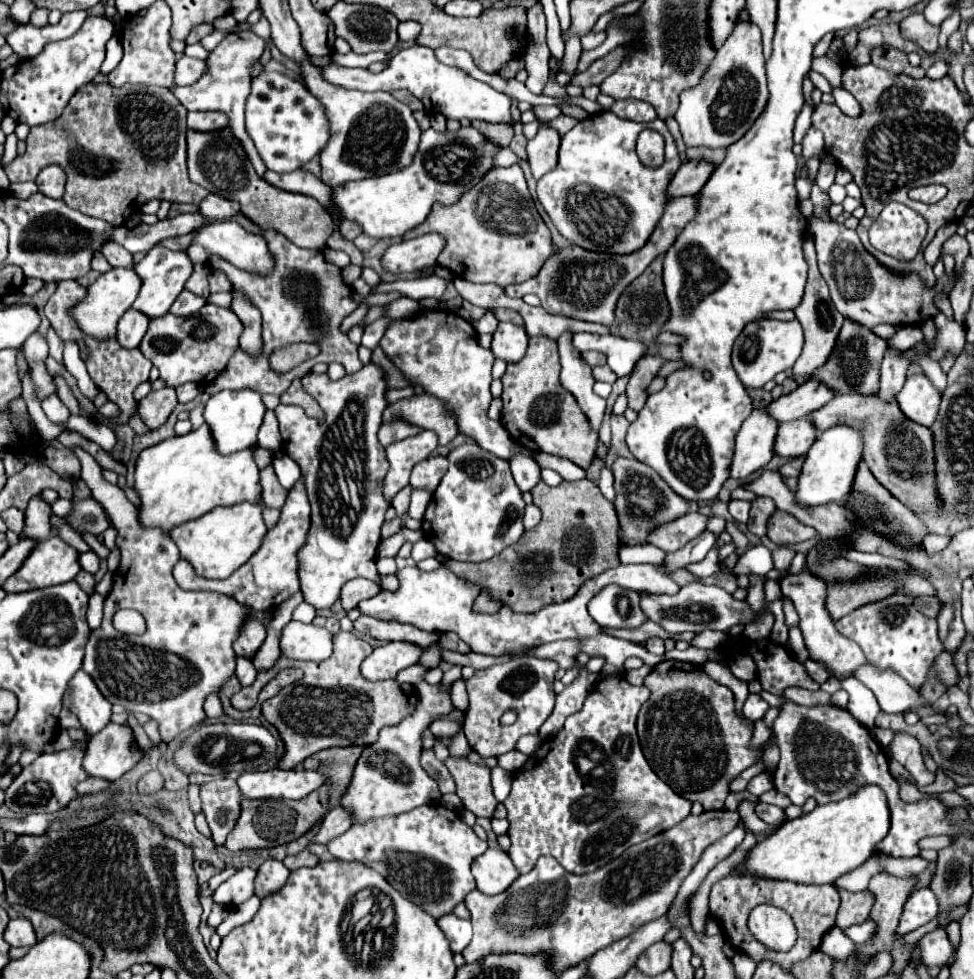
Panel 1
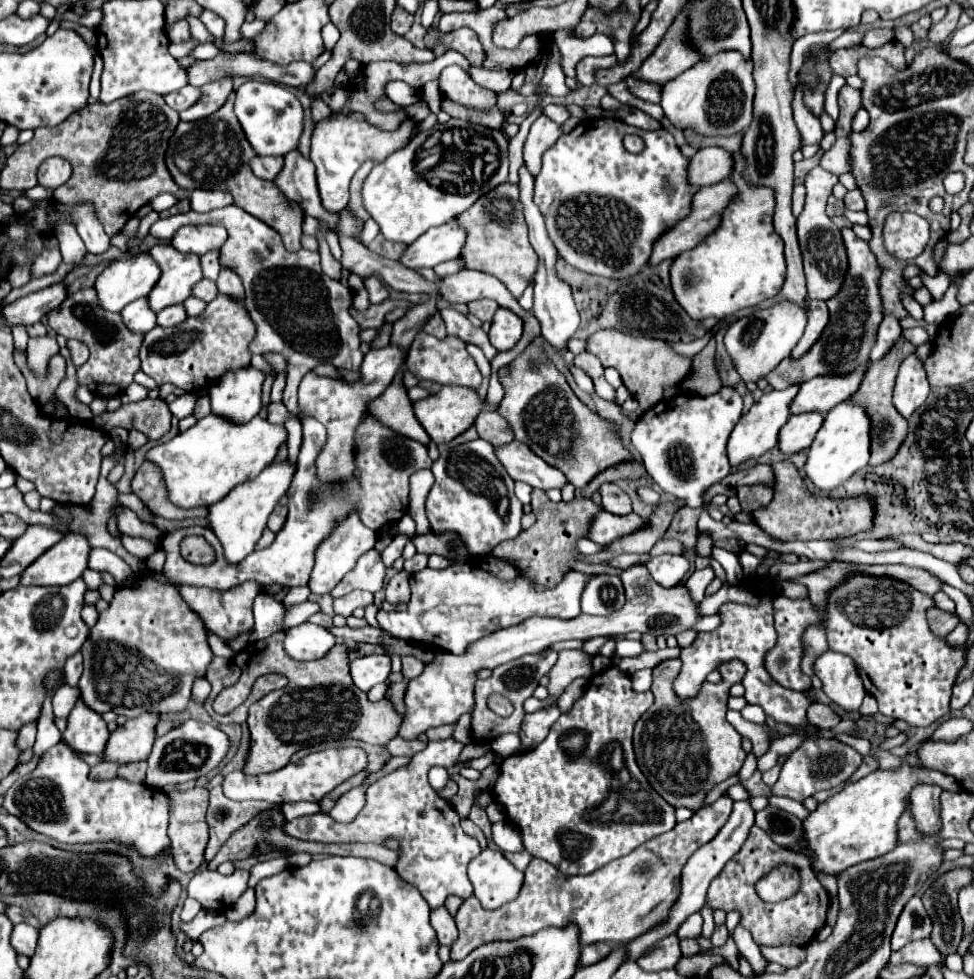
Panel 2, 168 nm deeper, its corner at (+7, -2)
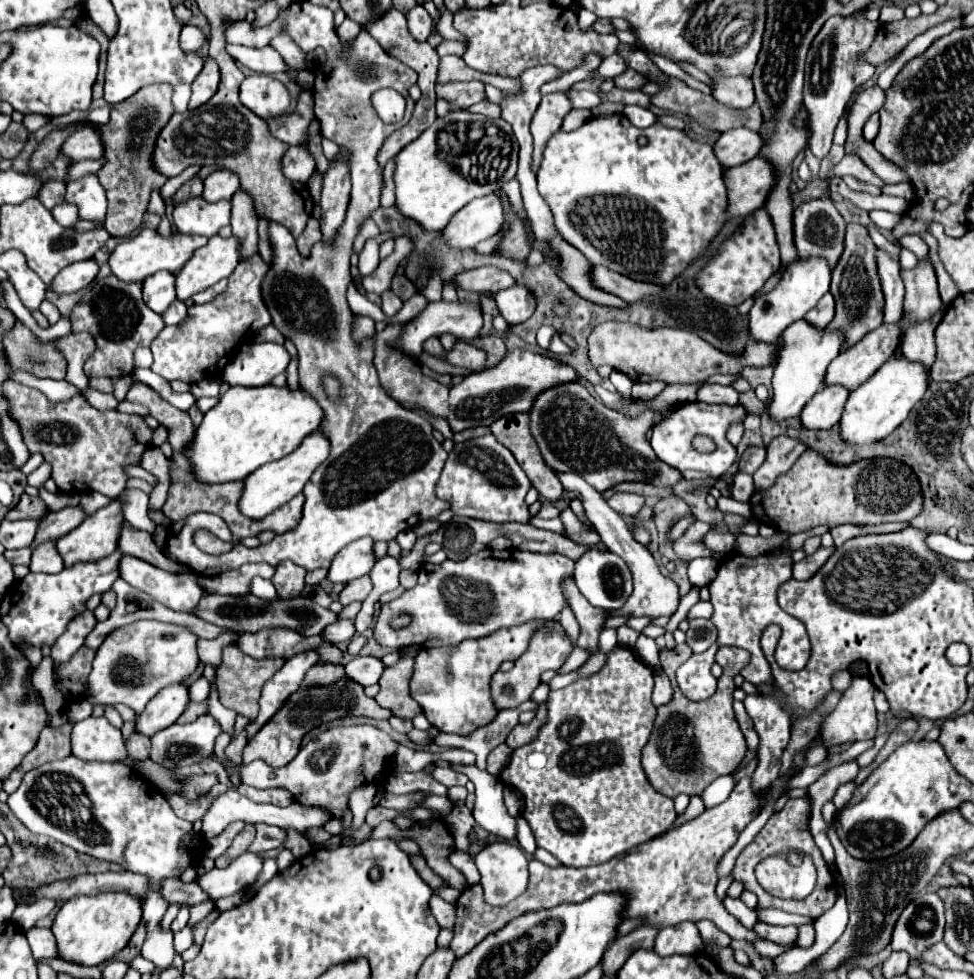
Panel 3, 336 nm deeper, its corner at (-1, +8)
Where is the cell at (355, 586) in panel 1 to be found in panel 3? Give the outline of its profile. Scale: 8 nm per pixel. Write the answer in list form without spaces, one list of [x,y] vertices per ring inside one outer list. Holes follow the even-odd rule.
[[[365,575],[365,577],[355,579],[345,585],[343,591],[339,593],[339,601],[341,601],[341,605],[349,605],[353,601],[365,601],[369,591],[371,591],[371,579]]]

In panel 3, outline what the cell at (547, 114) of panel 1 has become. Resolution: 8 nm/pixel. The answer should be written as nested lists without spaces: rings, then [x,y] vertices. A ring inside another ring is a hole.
[[[569,89],[569,95],[571,95],[571,103],[575,109],[593,109],[601,103],[599,95],[593,93],[593,91],[575,91],[575,89]]]

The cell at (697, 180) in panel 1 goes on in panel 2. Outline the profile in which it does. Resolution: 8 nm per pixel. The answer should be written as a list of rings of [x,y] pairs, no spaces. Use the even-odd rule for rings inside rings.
[[[719,147],[699,149],[687,167],[687,183],[695,187],[715,185],[729,177],[731,173],[731,153]]]

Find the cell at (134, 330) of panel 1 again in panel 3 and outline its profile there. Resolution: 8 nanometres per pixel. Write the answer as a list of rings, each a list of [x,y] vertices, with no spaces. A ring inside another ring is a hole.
[[[159,271],[145,279],[143,283],[143,299],[147,307],[151,307],[155,313],[163,313],[175,299],[175,273],[171,271]]]

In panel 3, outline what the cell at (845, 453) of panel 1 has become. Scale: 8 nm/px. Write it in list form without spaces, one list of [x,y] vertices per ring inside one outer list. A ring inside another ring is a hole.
[[[893,355],[859,389],[851,391],[841,417],[841,439],[859,445],[885,439],[907,419],[909,411],[917,401],[921,401],[927,389],[929,389],[927,367],[923,367],[921,363],[911,363],[905,357]]]

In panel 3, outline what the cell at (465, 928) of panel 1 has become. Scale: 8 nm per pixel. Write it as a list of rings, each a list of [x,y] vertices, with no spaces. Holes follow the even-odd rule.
[[[433,895],[429,899],[429,911],[435,917],[435,921],[439,923],[439,927],[453,929],[453,925],[455,925],[455,905],[453,903],[447,903],[439,895]]]

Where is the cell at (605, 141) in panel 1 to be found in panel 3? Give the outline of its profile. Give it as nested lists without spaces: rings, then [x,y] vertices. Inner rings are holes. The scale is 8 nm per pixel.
[[[625,115],[591,117],[589,121],[585,121],[575,131],[569,131],[569,133],[557,131],[545,145],[541,169],[537,173],[537,183],[539,183],[539,193],[543,195],[547,205],[551,207],[557,231],[563,235],[563,239],[567,239],[573,247],[577,247],[593,265],[603,265],[603,267],[607,267],[611,271],[617,271],[617,273],[621,273],[621,275],[625,275],[629,279],[655,283],[655,285],[669,285],[675,277],[679,277],[687,269],[687,265],[691,265],[693,261],[703,257],[707,247],[709,247],[709,243],[719,235],[719,231],[723,229],[723,225],[729,219],[729,215],[727,215],[727,187],[725,187],[725,181],[723,181],[721,163],[715,159],[713,147],[707,145],[707,143],[701,143],[701,141],[695,141],[687,133],[683,133],[679,129],[665,127],[661,123],[655,123],[655,125],[647,127],[647,129],[637,129],[635,125],[631,125],[627,121]],[[639,135],[645,135],[649,139],[649,143],[645,147],[641,147],[637,143]]]

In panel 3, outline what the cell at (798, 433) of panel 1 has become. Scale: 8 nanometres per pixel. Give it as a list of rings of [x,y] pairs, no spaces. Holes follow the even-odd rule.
[[[827,385],[801,411],[801,423],[807,429],[827,429],[841,421],[849,391],[843,385]]]

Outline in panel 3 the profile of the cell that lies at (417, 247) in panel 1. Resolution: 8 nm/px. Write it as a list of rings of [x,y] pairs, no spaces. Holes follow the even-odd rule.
[[[489,193],[473,199],[463,211],[455,213],[451,223],[443,229],[443,239],[455,249],[473,249],[479,241],[495,235],[505,223],[501,197]]]

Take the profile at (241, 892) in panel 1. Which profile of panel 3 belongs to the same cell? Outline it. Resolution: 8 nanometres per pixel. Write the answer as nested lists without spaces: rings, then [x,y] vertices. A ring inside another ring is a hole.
[[[243,853],[231,861],[227,869],[213,869],[203,875],[197,883],[209,893],[213,901],[233,895],[243,889],[251,889],[263,869],[263,857],[255,853]]]

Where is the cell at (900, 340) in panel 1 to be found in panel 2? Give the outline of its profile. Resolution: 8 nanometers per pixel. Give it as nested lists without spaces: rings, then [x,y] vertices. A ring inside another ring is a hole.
[[[915,327],[915,329],[905,329],[903,331],[903,337],[911,343],[911,345],[921,345],[921,343],[927,343],[929,341],[929,337],[927,337],[927,333],[925,333],[925,329],[923,327]]]

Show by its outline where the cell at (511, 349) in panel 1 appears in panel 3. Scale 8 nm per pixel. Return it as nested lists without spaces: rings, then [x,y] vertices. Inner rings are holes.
[[[515,283],[515,287],[499,291],[495,295],[495,301],[509,325],[527,321],[535,311],[535,295],[523,283]]]

